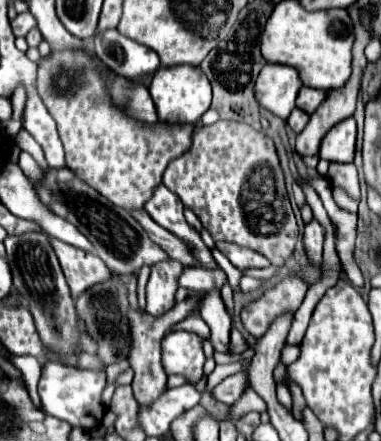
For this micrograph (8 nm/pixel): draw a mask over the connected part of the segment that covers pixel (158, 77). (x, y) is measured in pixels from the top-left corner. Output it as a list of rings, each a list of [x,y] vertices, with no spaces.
[[[173,66],[159,68],[149,84],[151,98],[155,102],[159,120],[165,124],[195,124],[209,110],[211,84],[205,74],[195,66]]]

